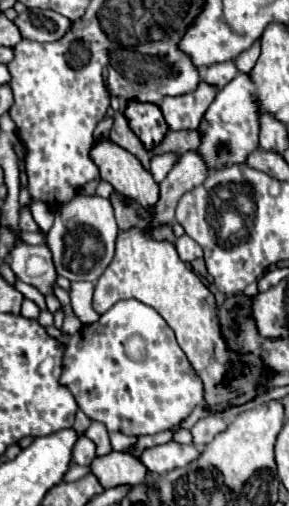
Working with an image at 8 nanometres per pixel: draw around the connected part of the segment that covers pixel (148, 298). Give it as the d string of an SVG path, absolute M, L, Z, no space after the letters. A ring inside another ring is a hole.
M135 226L119 232L115 258L95 286L93 308L95 312L105 314L113 304L125 298L135 298L163 316L167 326L175 332L177 344L187 354L193 370L203 380L205 402L209 408L223 410L227 406L249 402L257 394L257 386L271 376L263 370L259 352L251 356L227 356L227 348L223 348L223 338L219 336L213 294L191 270L187 270L171 242L155 240Z

